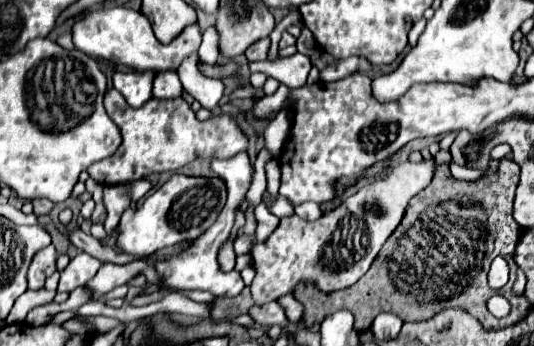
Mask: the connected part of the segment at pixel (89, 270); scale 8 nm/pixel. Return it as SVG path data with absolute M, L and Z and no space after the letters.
M87 253L77 255L75 259L71 259L71 263L61 271L61 279L59 279L59 293L71 293L77 287L83 287L97 271L99 271L101 263L97 259L93 259Z

